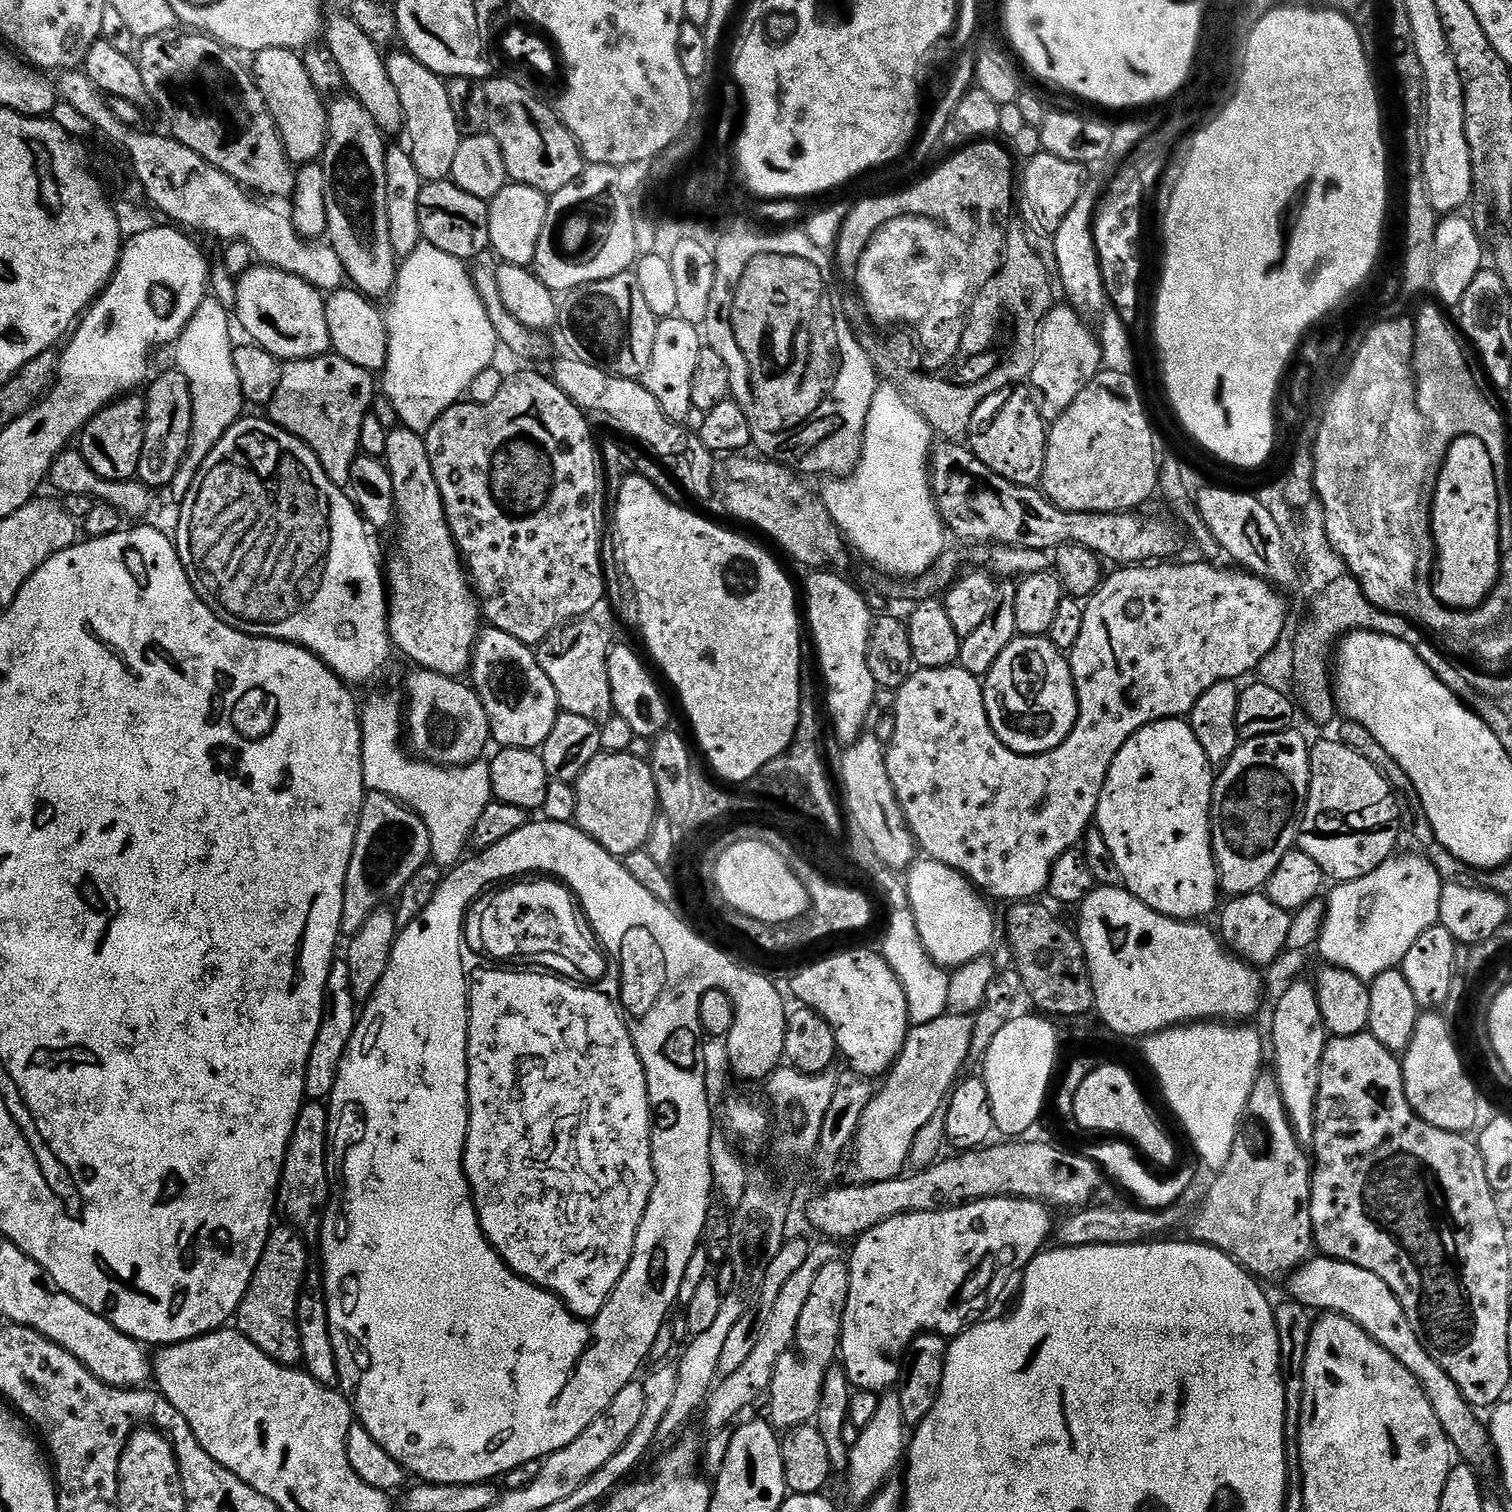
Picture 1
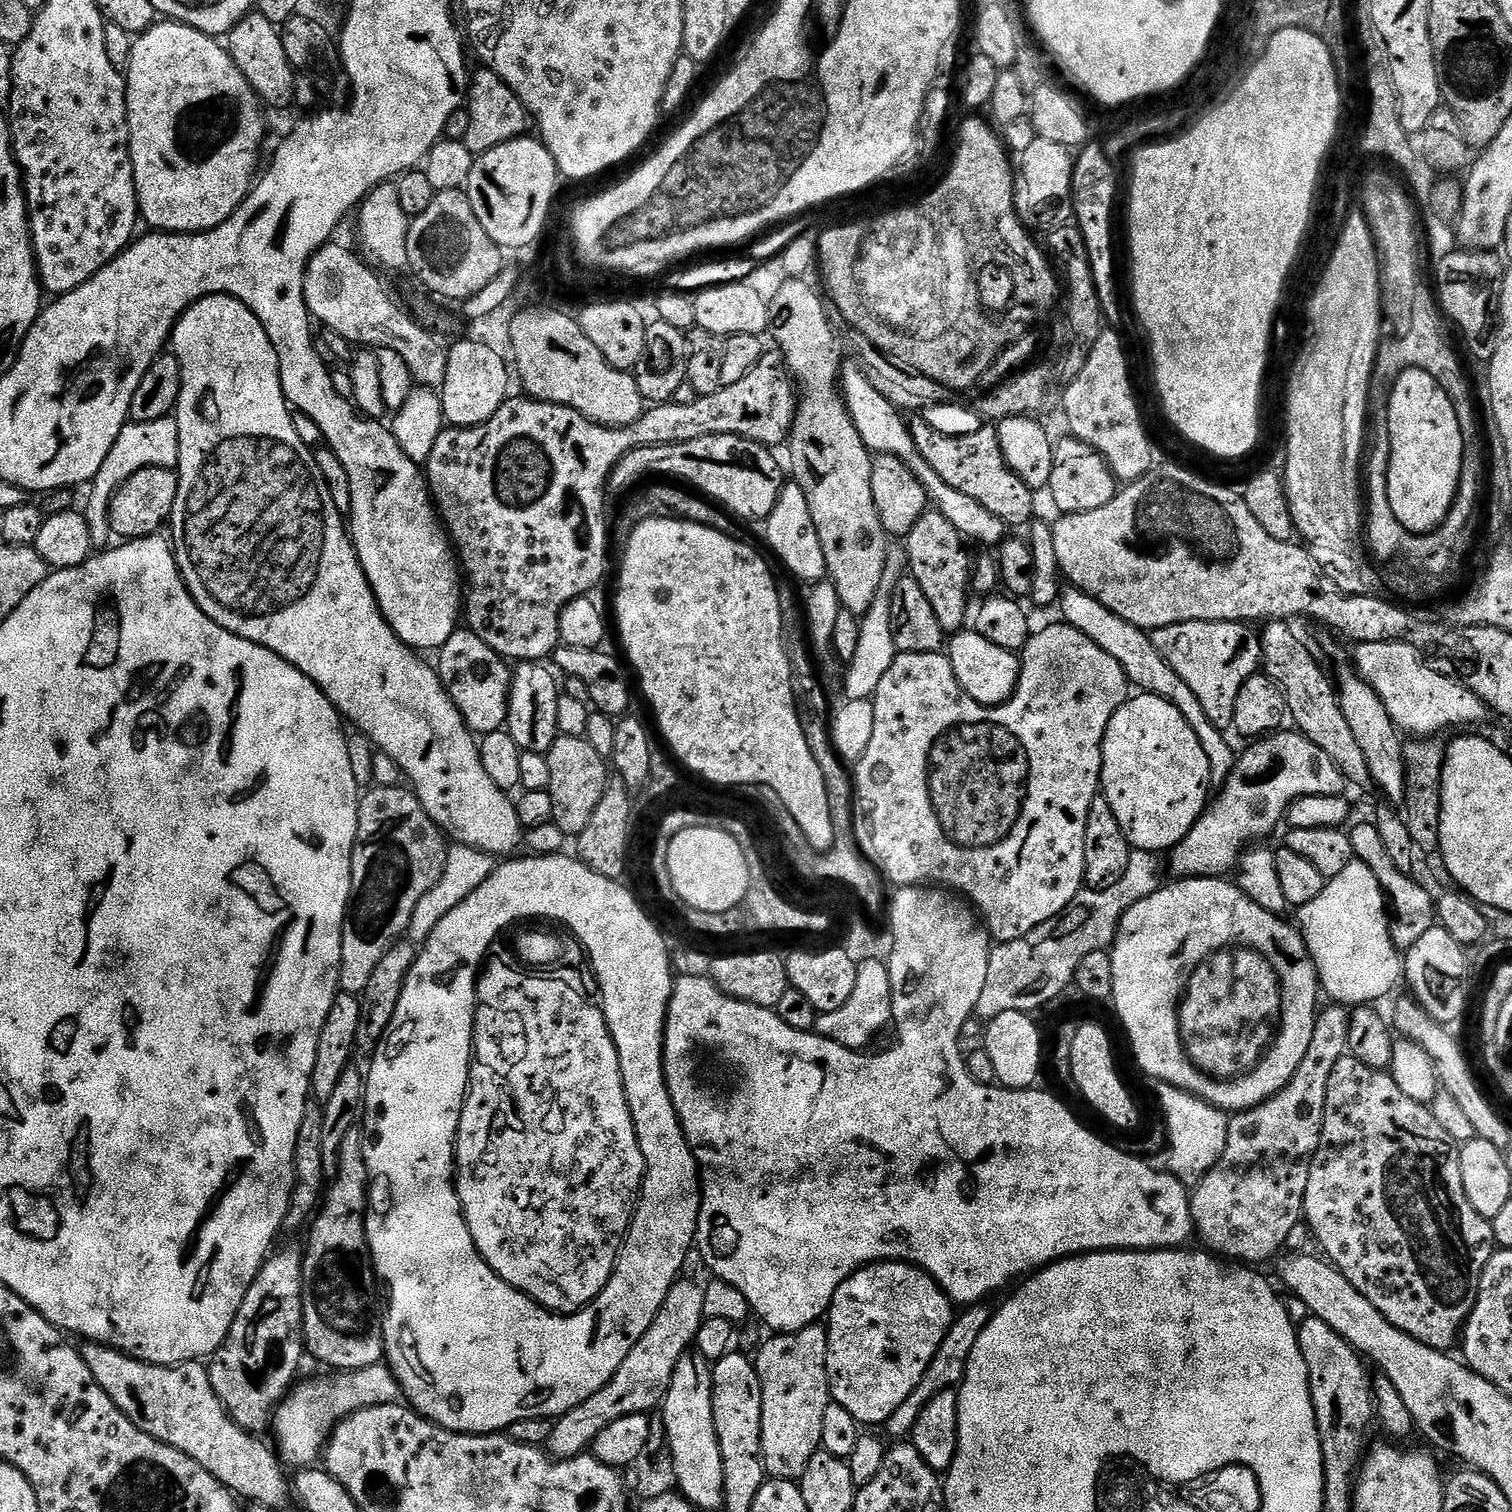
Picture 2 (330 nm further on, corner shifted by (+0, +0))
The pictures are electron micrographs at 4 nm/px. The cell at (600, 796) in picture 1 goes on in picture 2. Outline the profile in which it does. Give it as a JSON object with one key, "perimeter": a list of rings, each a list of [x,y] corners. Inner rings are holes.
{"perimeter":[[[557,736],[554,746],[546,755],[550,762],[548,794],[550,801],[553,802],[551,823],[556,824],[558,831],[565,832],[569,838],[572,838],[581,832],[586,826],[586,822],[590,822],[590,814],[594,814],[598,802],[602,802],[602,794],[606,790],[610,779],[610,768],[605,757],[600,756],[598,750],[594,750],[594,746],[590,746],[590,742],[582,736]]]}

